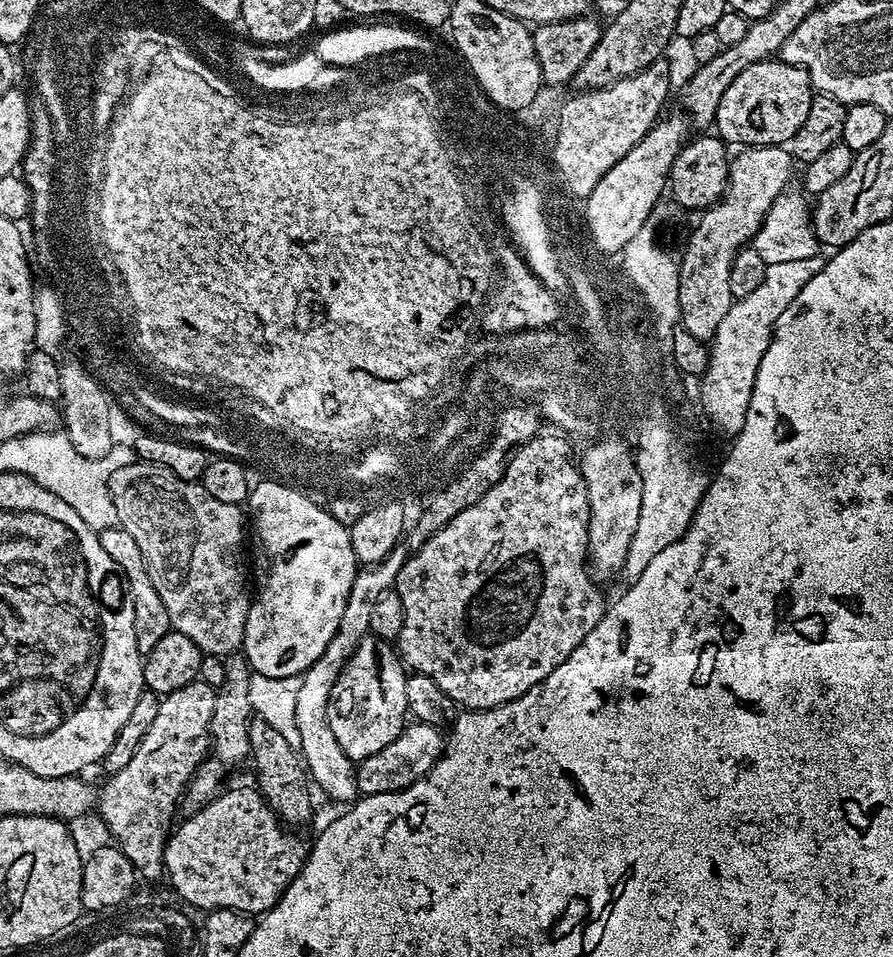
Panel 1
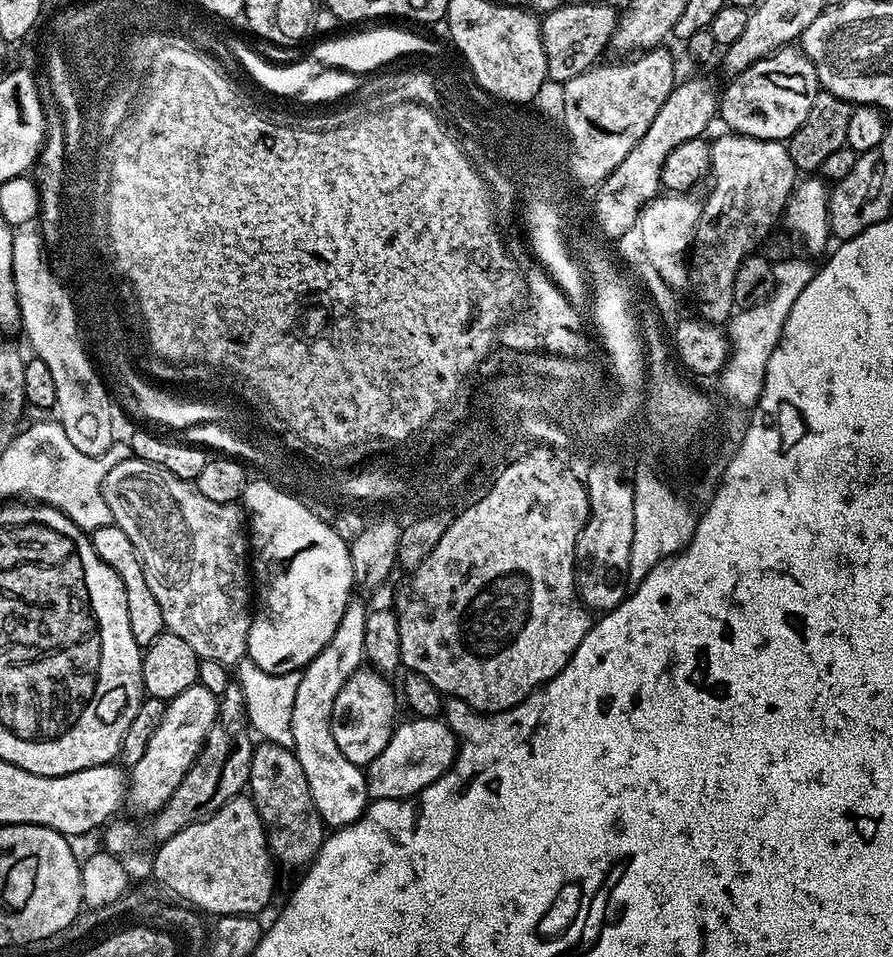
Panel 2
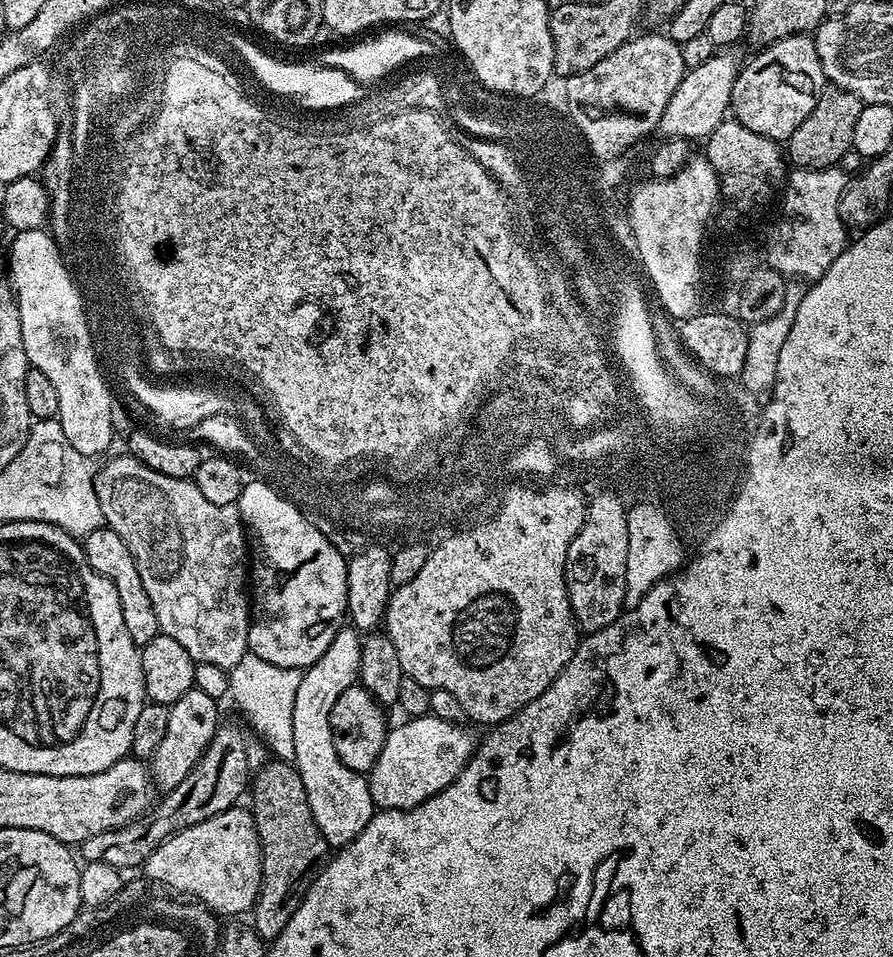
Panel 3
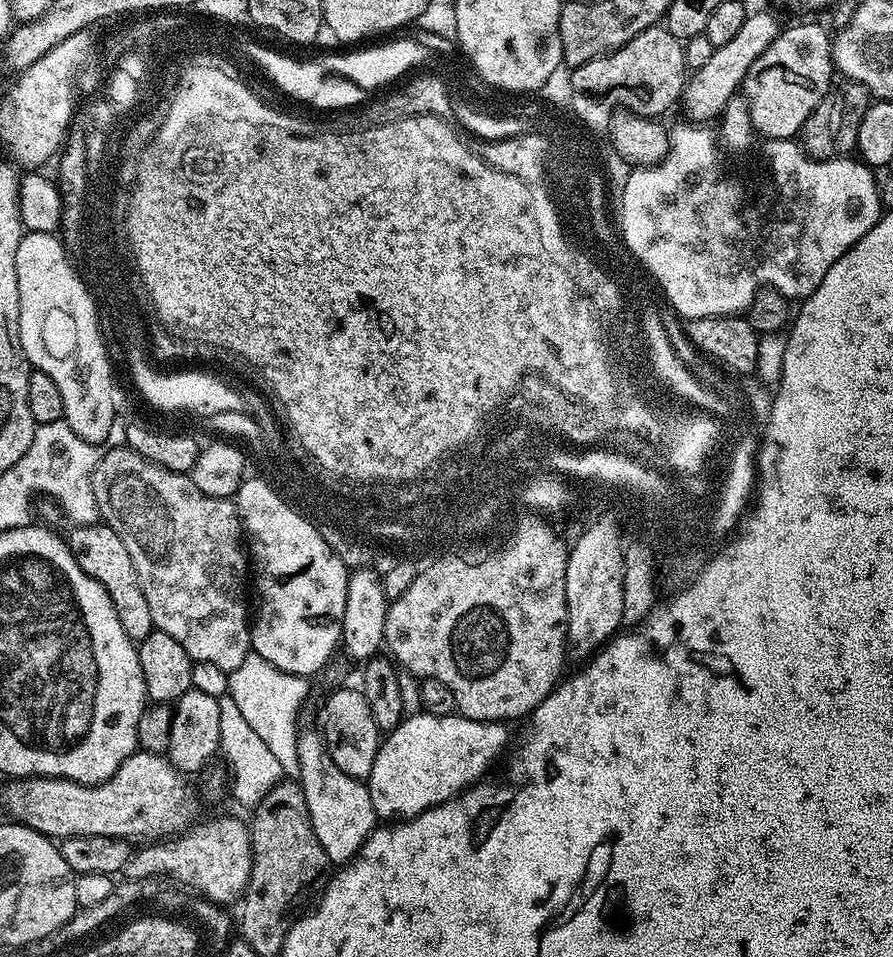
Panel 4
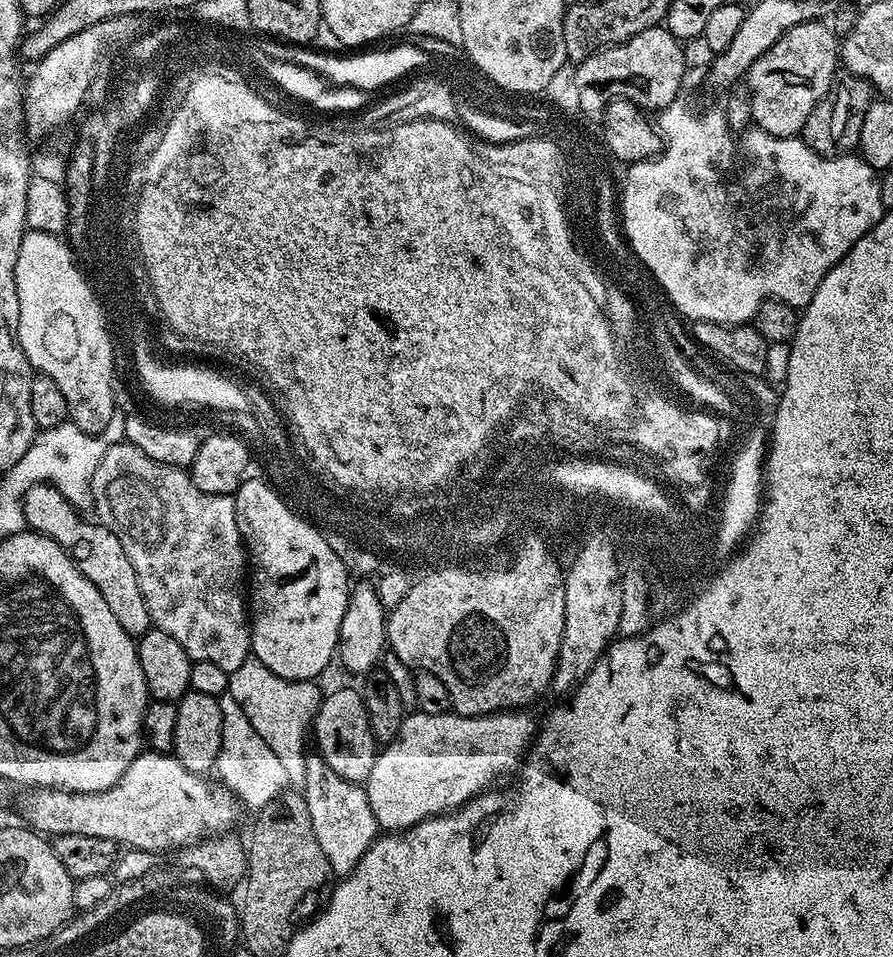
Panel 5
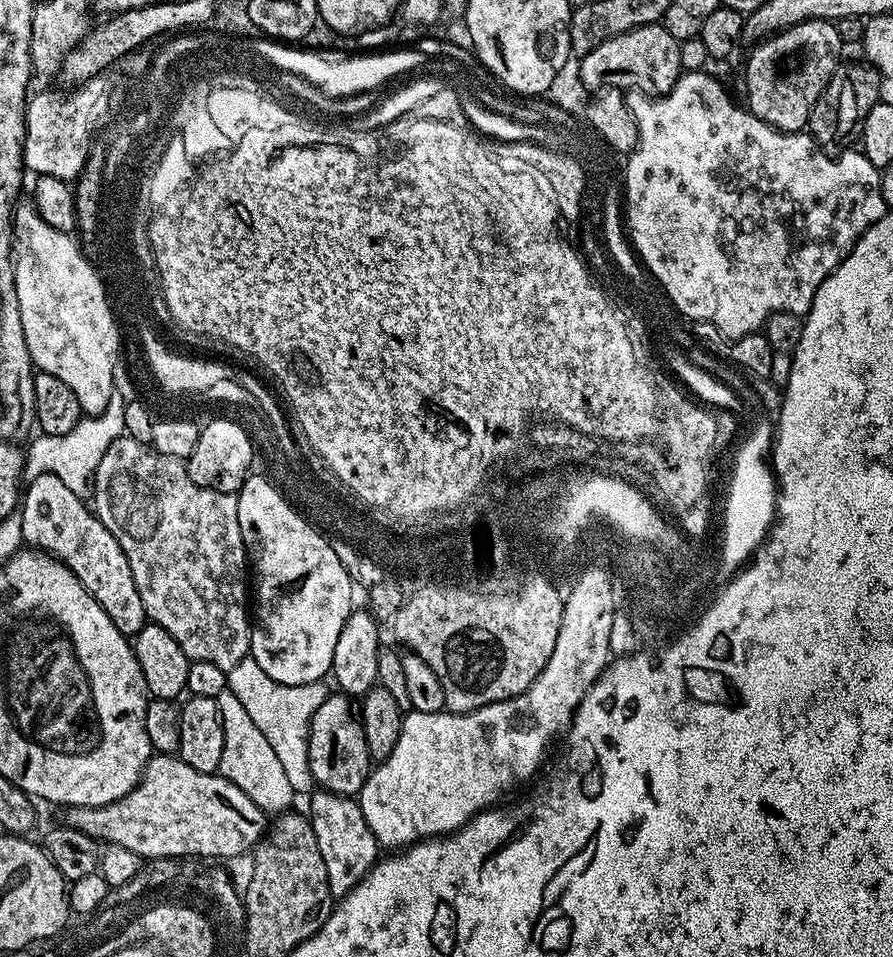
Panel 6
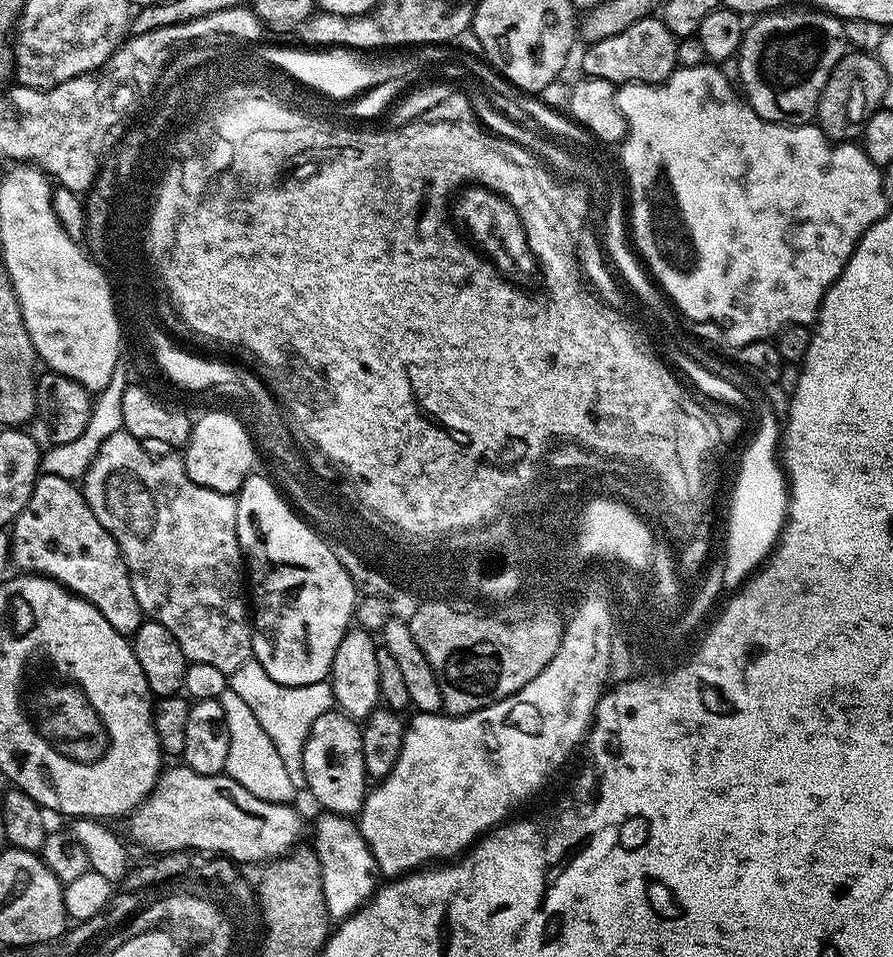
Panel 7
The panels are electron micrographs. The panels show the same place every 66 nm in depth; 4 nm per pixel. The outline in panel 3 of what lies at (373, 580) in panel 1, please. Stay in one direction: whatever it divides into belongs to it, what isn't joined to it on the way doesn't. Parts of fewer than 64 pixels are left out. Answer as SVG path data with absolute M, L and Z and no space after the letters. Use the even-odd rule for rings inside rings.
M342 626L334 642L326 646L322 658L318 658L318 662L314 662L304 672L302 682L298 682L298 690L294 694L292 760L302 778L302 786L306 786L310 814L314 814L314 822L318 822L318 830L324 835L324 841L336 850L343 848L351 840L356 840L358 834L366 830L374 814L367 775L350 770L350 766L346 766L342 758L338 758L330 730L330 714L334 710L334 702L338 702L345 690L353 687L360 679L361 639L361 633L357 629Z

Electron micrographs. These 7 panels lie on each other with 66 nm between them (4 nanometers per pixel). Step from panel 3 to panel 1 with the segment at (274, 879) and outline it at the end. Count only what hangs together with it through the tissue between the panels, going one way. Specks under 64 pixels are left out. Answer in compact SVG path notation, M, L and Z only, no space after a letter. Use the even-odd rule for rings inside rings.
M253 715L250 722L250 764L256 767L255 787L285 825L304 824L311 818L313 789L299 751L290 741L282 738L270 722L257 715Z

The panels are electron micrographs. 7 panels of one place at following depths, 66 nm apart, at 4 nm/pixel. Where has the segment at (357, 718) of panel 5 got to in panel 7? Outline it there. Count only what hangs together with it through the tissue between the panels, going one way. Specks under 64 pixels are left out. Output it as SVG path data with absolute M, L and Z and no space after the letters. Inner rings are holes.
M333 710L322 714L318 718L318 722L314 722L314 726L310 726L310 734L306 738L304 753L302 754L302 766L304 767L304 782L307 791L312 791L313 798L321 804L321 809L324 812L333 812L335 816L355 817L364 804L366 789L370 784L362 762L360 730L361 725L351 716L345 712Z

